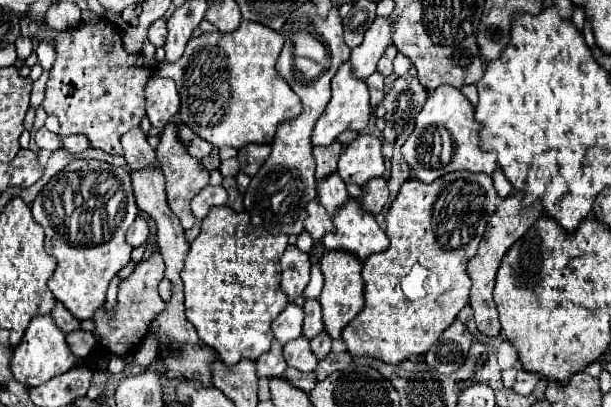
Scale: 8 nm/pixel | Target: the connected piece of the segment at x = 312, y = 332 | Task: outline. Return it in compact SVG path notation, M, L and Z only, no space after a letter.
M306 301L304 303L304 311L306 311L306 319L304 319L304 327L302 327L302 335L306 339L316 337L324 327L322 327L322 309L318 301Z

